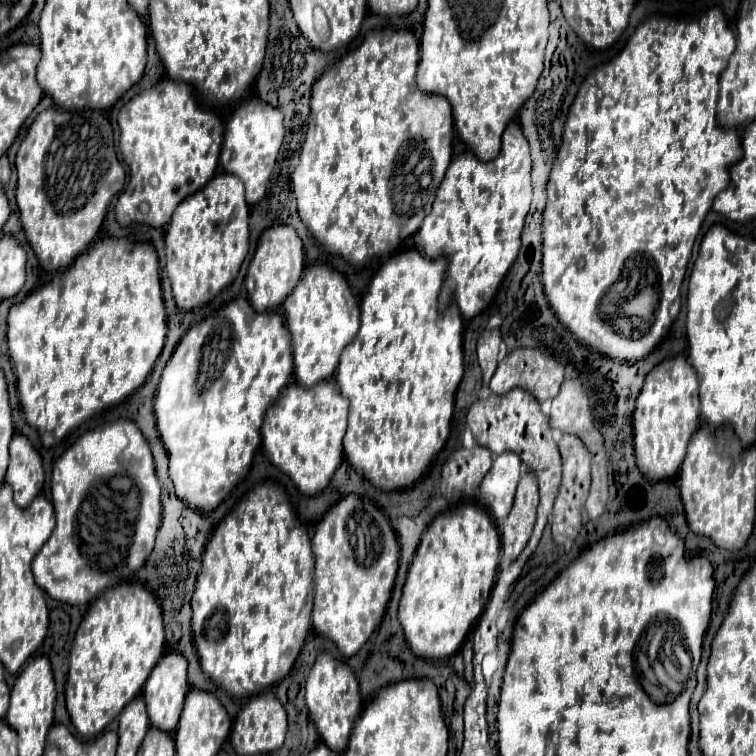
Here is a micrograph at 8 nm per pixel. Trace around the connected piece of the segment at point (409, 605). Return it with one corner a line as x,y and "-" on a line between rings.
461,504
431,522
409,566
399,604
405,640
417,658
447,660
459,652
465,636
489,602
499,550
497,528
487,510
477,504

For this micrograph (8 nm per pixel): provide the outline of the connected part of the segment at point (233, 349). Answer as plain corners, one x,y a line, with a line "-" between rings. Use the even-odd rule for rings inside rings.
243,298
223,306
213,316
195,324
169,358
155,394
157,430
169,456
169,476
177,496
197,512
215,510
227,494
243,480
251,468
251,460
261,442
261,424
269,406
273,406
281,390
293,374
291,334
279,314
255,314

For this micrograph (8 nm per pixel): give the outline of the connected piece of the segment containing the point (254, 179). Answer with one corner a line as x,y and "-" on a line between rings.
253,96
253,98
247,98
245,102
241,102
233,110
231,120
227,122
227,128
225,128
225,142
223,142
219,160
221,160
221,166
225,172
235,174
243,180
247,204
253,206
265,196
267,182
273,172
283,138
285,138
283,114
277,108
267,106
265,102
259,102
259,98

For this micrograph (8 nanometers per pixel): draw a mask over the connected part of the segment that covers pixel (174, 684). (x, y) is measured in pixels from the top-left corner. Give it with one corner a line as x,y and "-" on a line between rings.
165,654
157,666
153,668
151,676
145,682
143,688
143,698
147,704
147,714
151,720
151,726
157,730
163,730
167,734
173,734
177,724
179,724
179,716
183,710
183,702
185,696
189,692
189,682
187,682
187,660
179,658
179,654

